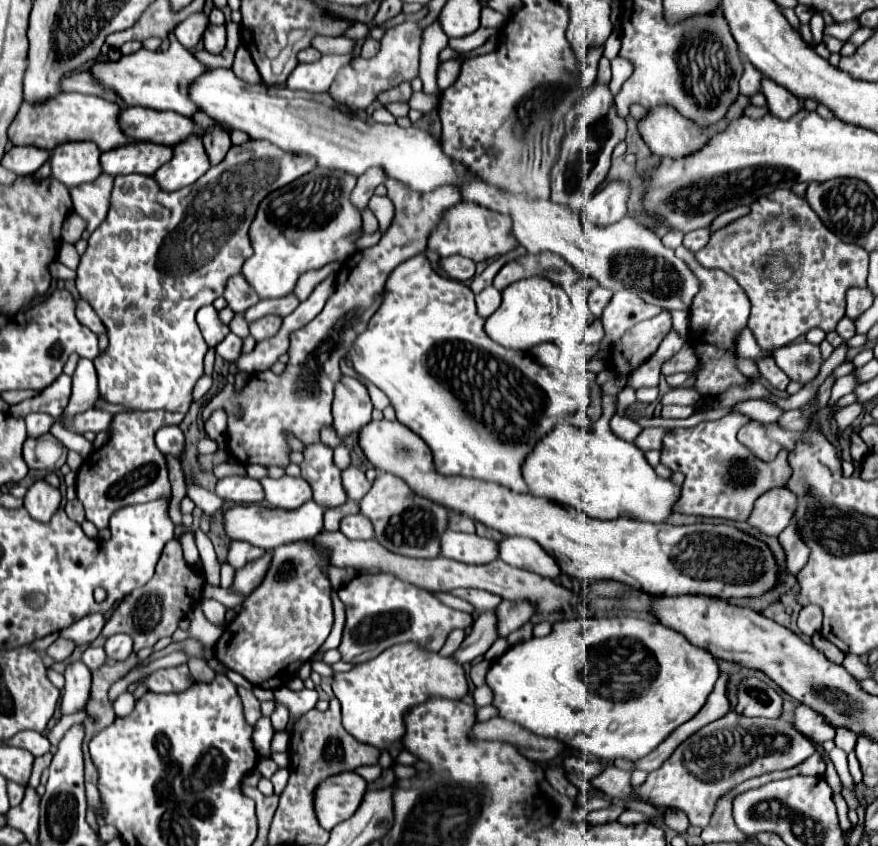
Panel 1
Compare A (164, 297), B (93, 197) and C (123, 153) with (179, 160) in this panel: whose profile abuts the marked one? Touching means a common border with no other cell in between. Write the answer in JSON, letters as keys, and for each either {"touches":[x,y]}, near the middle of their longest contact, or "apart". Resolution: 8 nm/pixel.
{"A":{"touches":[180,189]},"B":"apart","C":{"touches":[165,162]}}

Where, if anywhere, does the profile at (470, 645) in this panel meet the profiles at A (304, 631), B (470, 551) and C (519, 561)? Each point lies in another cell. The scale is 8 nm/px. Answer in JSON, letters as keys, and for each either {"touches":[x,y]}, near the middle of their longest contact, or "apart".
{"A":"apart","B":"apart","C":"apart"}

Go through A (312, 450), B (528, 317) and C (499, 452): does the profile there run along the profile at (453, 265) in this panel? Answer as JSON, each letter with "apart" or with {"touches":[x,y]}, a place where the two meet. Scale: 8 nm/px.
{"A":"apart","B":"apart","C":{"touches":[455,279]}}

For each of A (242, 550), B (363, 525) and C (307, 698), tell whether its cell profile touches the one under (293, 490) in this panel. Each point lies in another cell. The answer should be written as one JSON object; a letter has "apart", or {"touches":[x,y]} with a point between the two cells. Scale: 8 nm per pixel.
{"A":"apart","B":"apart","C":"apart"}

